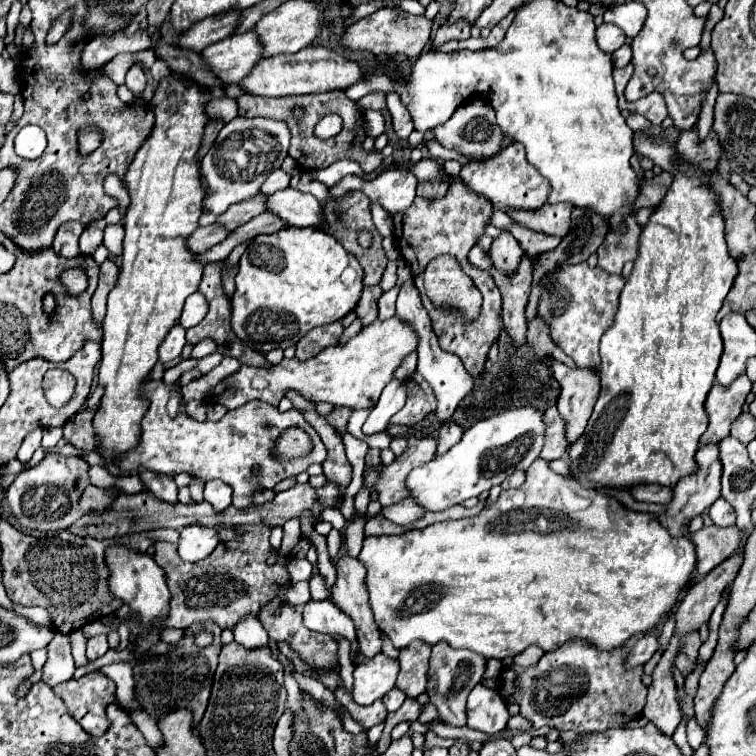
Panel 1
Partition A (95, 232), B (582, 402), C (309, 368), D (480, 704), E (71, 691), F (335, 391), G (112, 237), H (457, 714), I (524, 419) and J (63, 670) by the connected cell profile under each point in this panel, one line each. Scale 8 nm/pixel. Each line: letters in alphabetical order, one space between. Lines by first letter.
A
B
C F
D
E
G
H
I
J

